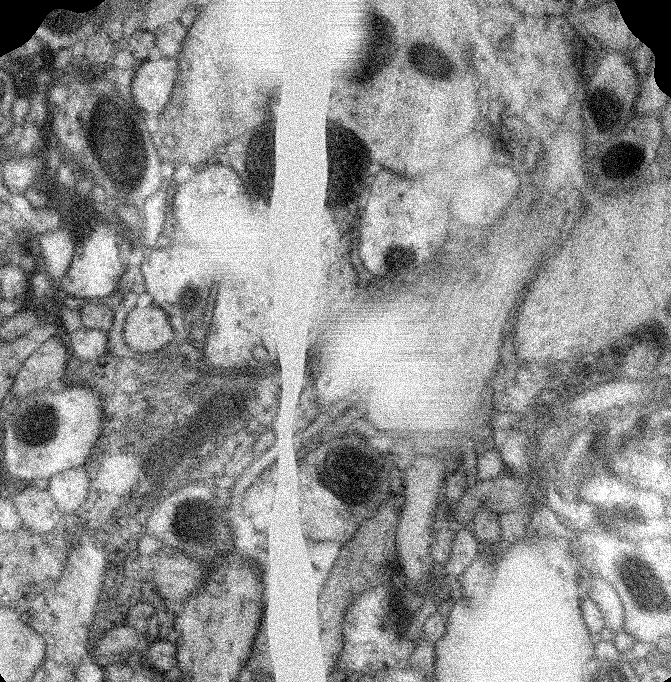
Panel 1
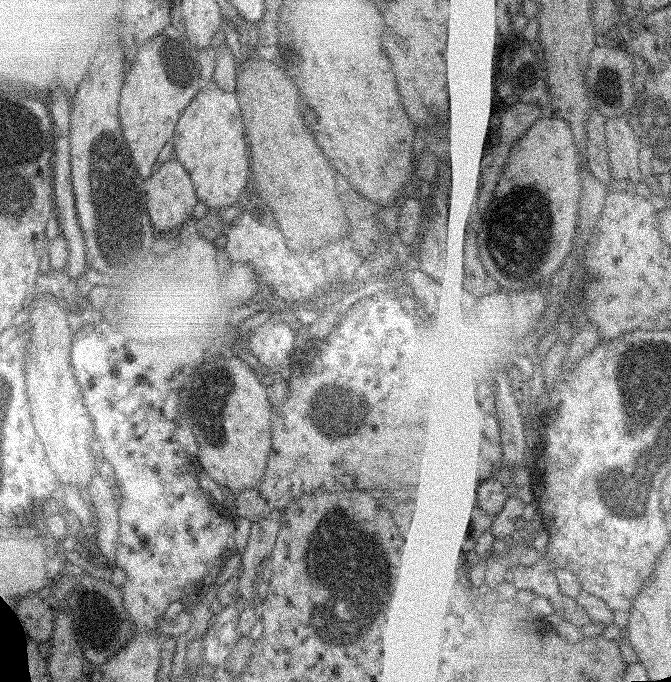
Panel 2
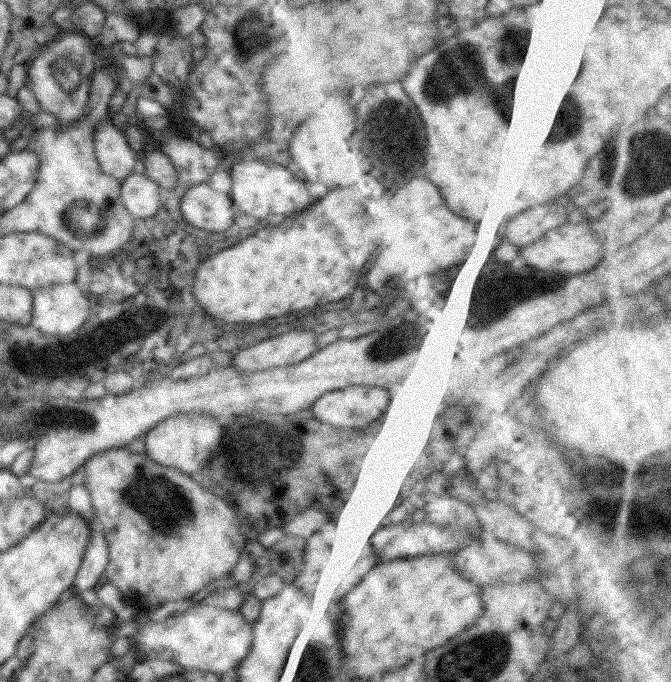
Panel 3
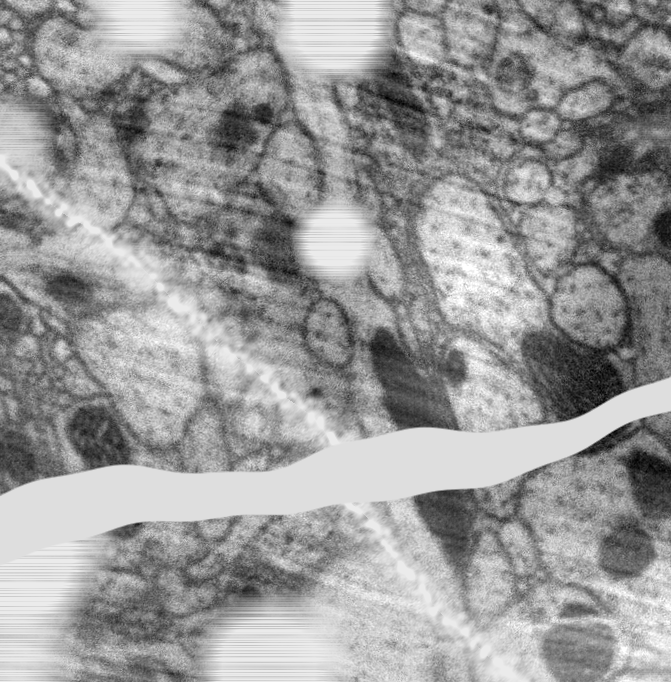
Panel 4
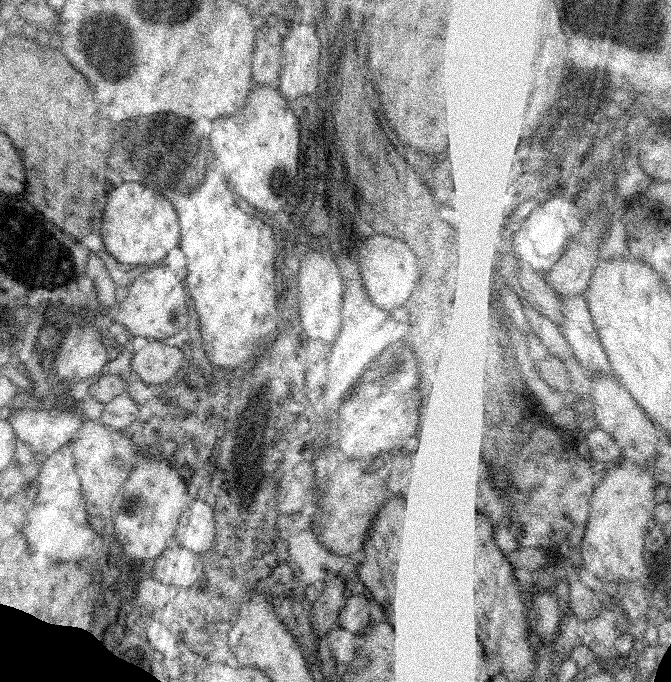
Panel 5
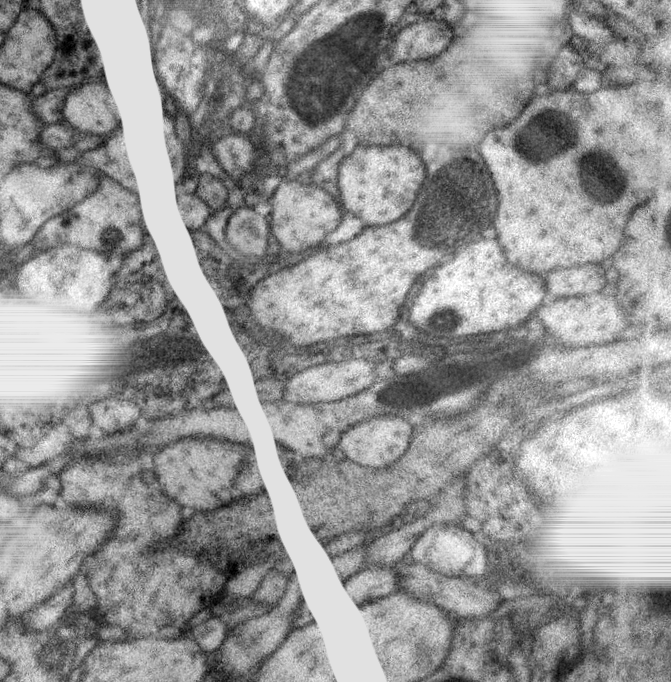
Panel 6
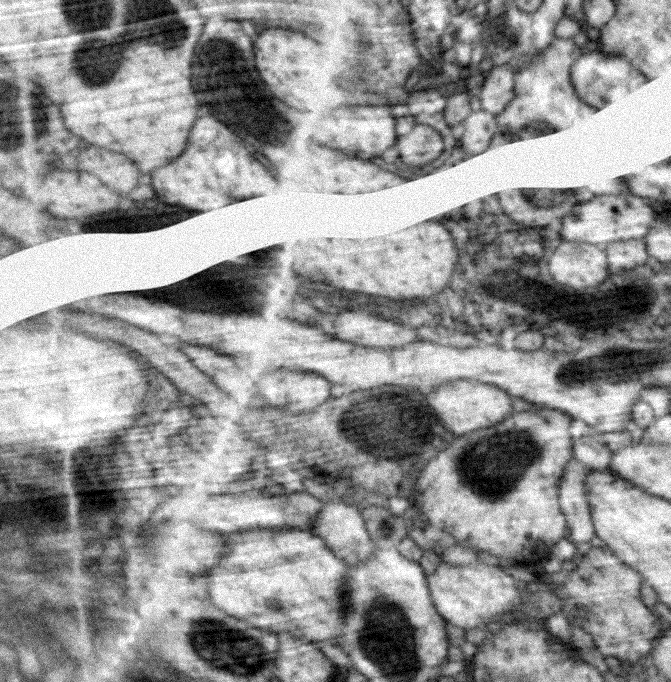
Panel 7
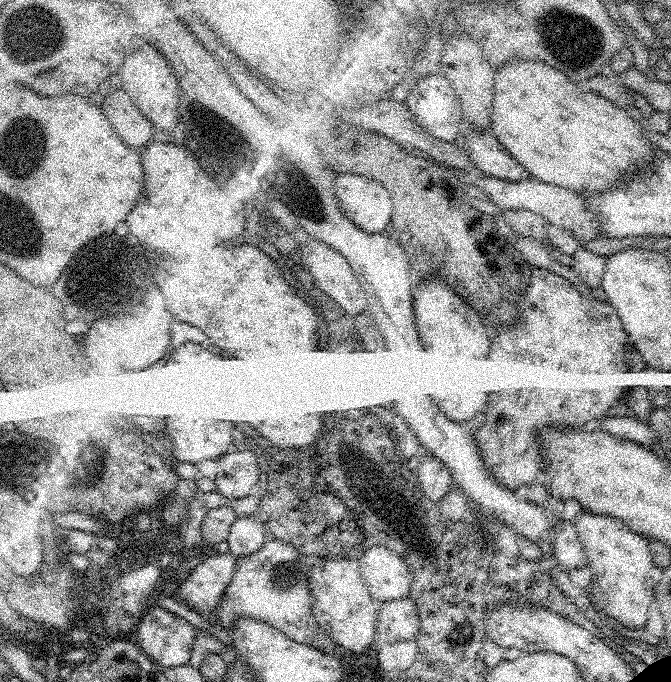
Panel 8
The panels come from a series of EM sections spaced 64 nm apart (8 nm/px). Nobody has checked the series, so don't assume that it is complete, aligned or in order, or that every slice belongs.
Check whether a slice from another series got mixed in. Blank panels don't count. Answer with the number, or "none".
2

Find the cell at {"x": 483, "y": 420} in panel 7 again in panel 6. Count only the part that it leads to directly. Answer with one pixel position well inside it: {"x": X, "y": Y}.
{"x": 202, "y": 475}

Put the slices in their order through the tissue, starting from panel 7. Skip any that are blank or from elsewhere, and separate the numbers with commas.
7, 3, 4, 8, 6, 5, 1

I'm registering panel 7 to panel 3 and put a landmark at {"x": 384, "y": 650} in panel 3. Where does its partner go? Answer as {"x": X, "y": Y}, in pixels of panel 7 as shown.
{"x": 315, "y": 628}

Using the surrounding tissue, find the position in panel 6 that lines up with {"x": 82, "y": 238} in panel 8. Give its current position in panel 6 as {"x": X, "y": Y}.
{"x": 500, "y": 194}

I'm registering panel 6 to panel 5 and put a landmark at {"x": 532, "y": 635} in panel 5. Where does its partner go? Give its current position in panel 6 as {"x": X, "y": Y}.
{"x": 10, "y": 612}

